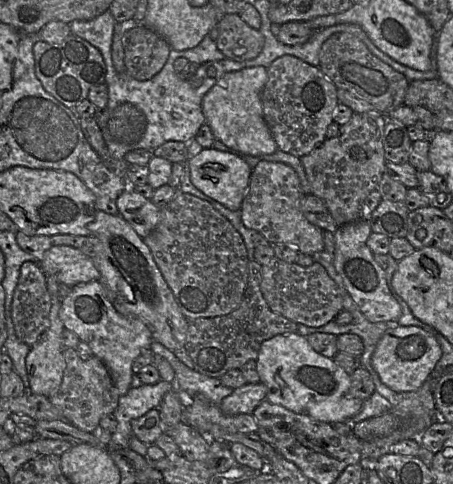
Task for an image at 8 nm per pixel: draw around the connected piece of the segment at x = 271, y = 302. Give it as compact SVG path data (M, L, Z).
M274 257L262 267L261 292L270 309L297 324L324 326L343 310L340 288L318 262L304 267Z

